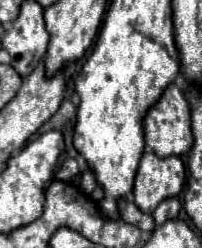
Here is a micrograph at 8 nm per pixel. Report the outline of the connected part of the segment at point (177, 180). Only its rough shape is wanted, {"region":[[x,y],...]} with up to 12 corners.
{"region":[[146,152],[134,180],[134,204],[152,214],[182,192],[178,156]]}

